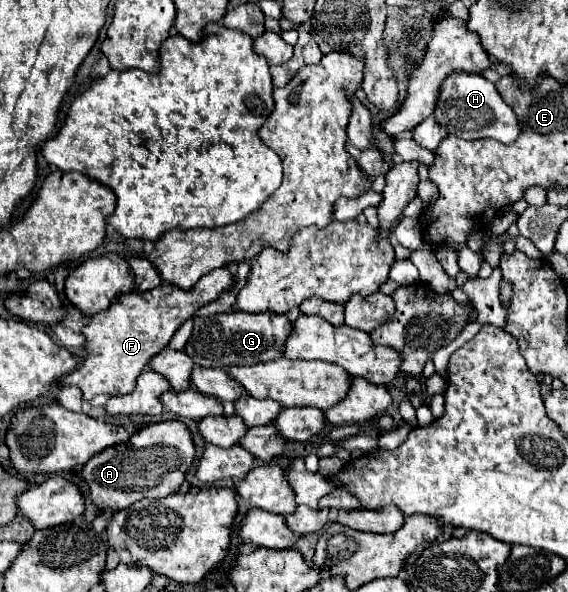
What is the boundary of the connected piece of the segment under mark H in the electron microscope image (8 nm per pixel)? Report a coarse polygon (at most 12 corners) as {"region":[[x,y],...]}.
{"region":[[453,73],[435,119],[461,139],[513,143],[519,123],[495,85]]}

